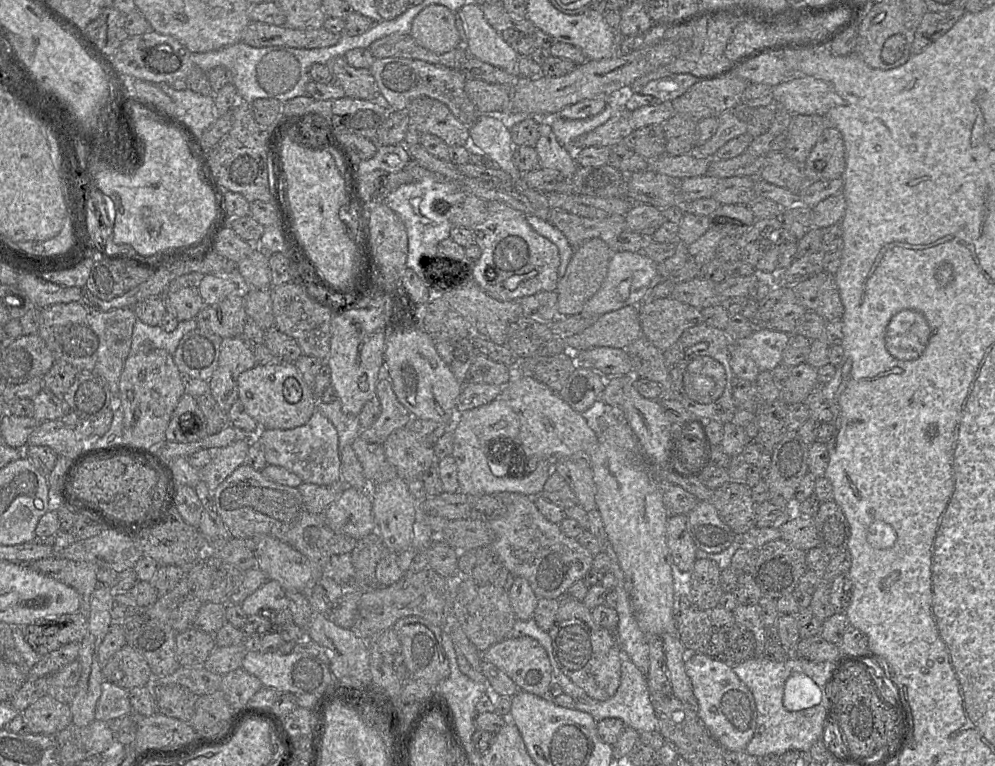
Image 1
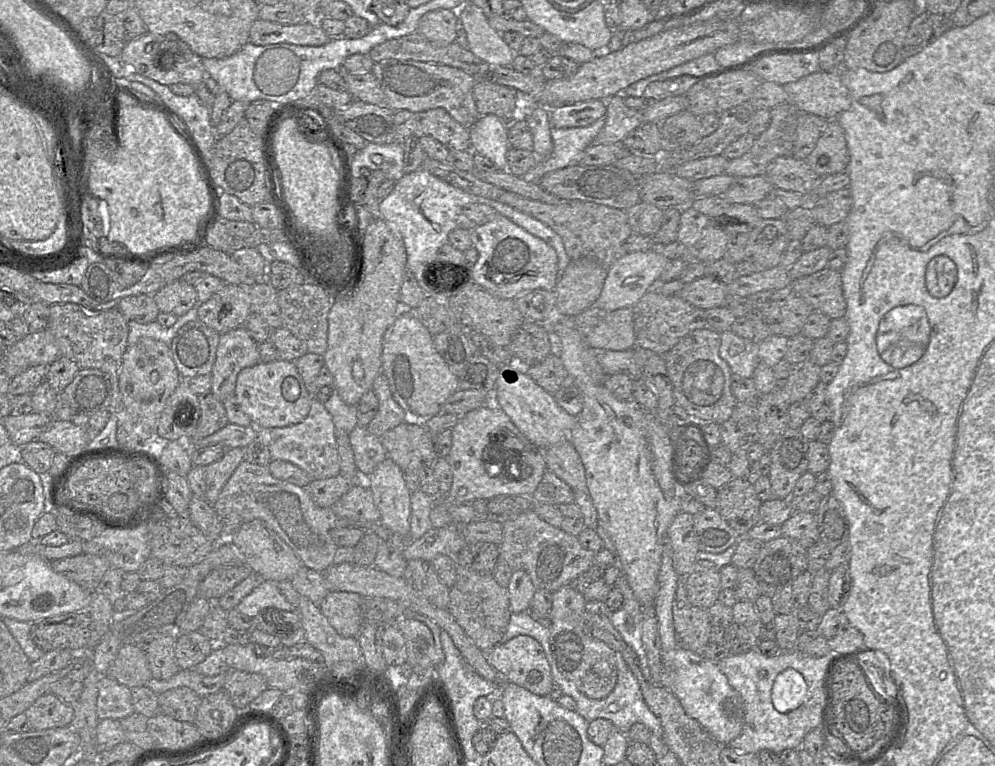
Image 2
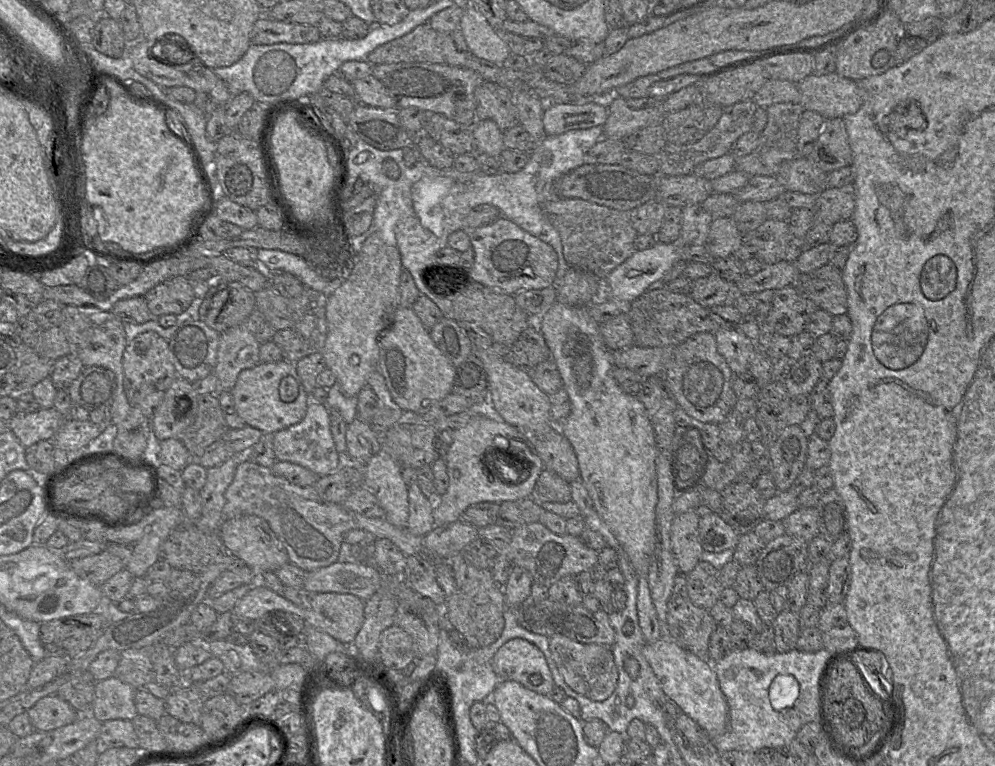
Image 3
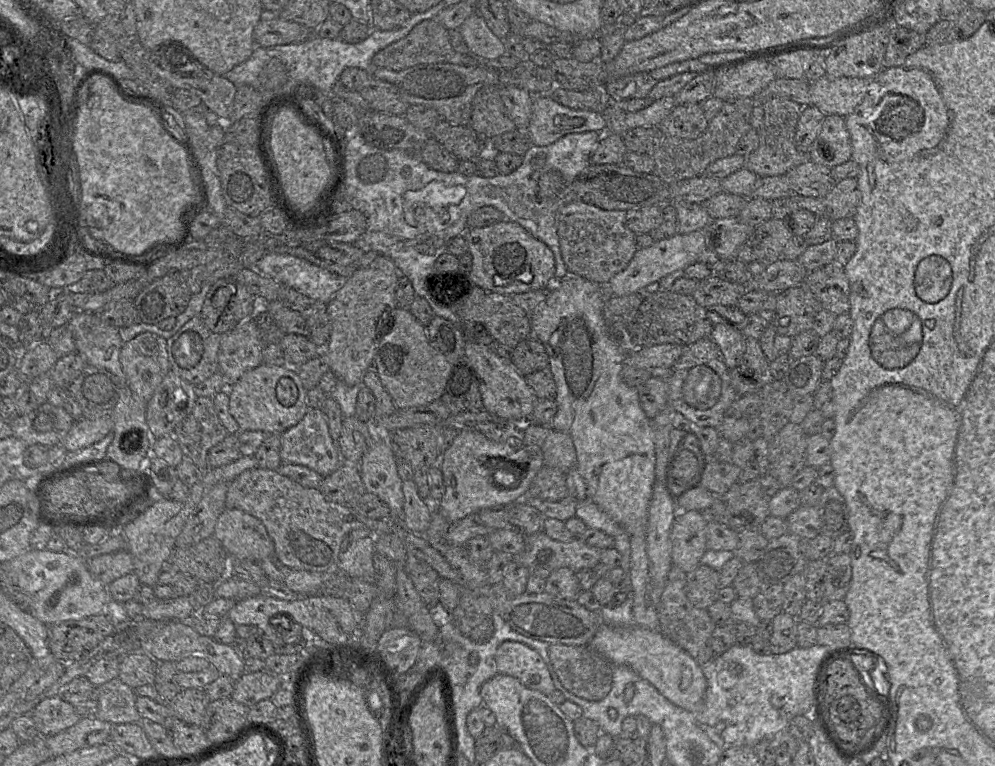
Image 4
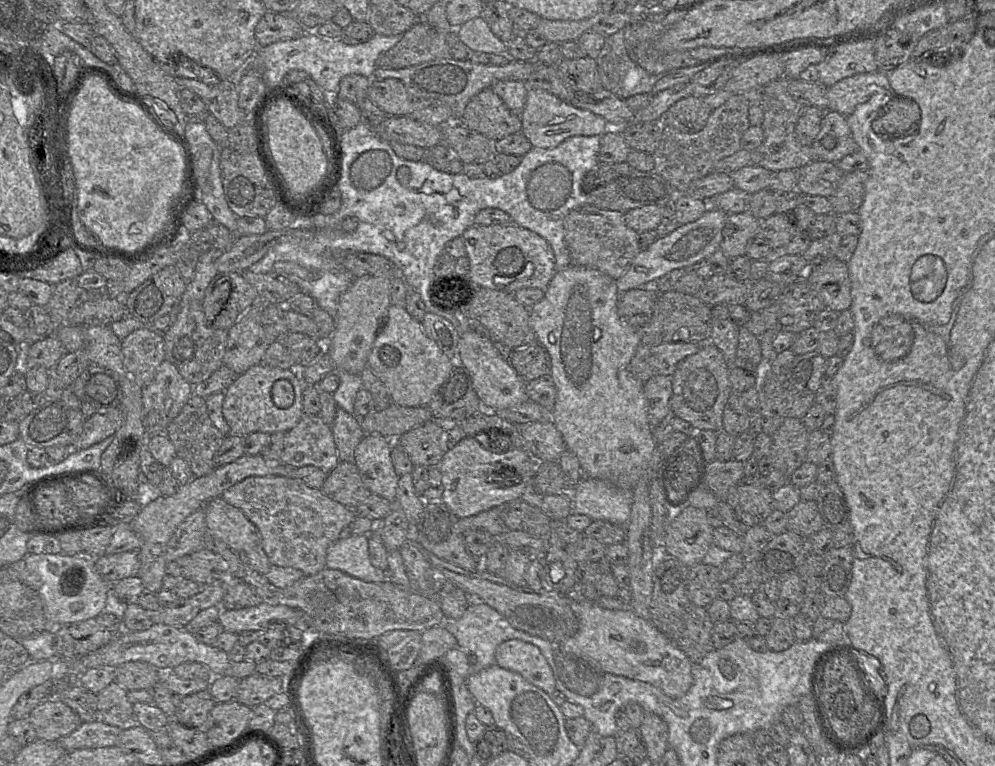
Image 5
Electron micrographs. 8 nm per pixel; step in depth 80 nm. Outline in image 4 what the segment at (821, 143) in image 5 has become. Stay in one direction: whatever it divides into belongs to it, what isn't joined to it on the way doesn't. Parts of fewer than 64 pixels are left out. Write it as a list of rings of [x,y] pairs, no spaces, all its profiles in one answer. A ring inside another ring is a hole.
[[[826,115],[819,135],[809,149],[808,159],[833,168],[848,161],[851,156],[852,145],[845,118]]]

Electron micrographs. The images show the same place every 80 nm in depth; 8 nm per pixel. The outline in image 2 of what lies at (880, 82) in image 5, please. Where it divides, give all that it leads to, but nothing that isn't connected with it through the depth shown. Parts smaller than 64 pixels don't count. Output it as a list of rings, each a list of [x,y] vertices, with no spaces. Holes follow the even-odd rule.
[[[817,69],[783,87],[788,102],[793,103],[801,113],[831,120],[851,106],[850,93],[838,71]]]

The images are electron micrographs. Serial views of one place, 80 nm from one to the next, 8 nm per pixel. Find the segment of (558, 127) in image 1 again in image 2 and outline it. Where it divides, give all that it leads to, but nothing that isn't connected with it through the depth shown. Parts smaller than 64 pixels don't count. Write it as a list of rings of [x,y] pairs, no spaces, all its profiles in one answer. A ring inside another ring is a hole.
[[[606,116],[586,127],[551,128],[552,153],[537,164],[522,178],[539,182],[547,173],[571,165],[580,164],[583,152],[590,146],[604,127]]]

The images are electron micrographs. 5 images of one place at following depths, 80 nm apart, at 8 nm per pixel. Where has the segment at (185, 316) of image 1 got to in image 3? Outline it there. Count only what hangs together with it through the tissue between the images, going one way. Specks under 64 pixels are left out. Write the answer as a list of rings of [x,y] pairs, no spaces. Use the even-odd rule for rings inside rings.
[[[185,276],[170,278],[149,290],[144,299],[153,319],[164,315],[180,315],[195,298],[192,284]]]

